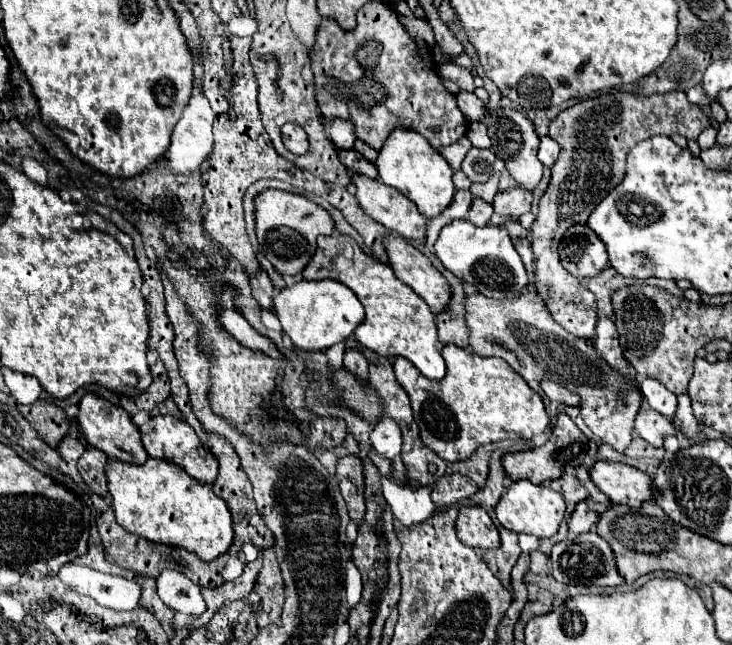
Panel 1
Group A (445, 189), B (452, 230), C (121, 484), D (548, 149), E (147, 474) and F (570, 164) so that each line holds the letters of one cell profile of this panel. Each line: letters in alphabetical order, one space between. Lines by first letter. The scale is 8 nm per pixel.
A
B
C E
D
F

